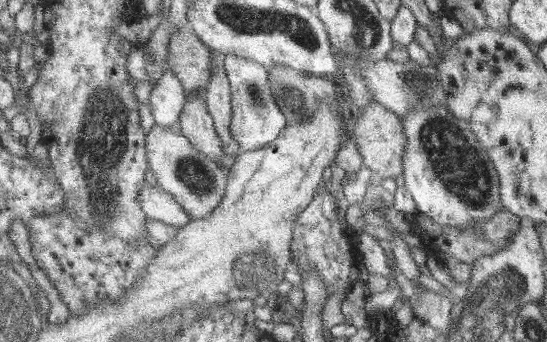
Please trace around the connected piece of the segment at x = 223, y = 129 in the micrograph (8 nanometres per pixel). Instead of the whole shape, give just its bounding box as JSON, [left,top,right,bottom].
[203,54,243,156]

